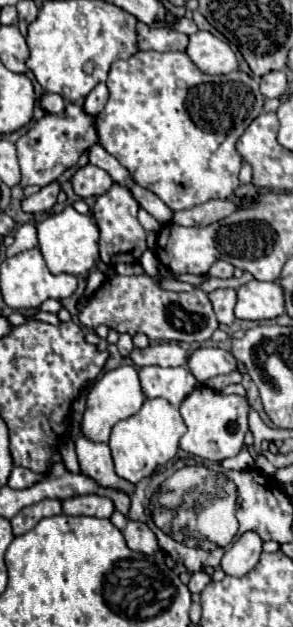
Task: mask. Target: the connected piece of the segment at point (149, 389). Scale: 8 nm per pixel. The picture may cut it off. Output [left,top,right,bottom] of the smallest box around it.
[139,366,199,406]

